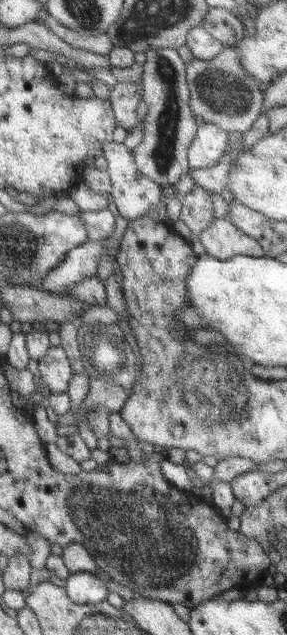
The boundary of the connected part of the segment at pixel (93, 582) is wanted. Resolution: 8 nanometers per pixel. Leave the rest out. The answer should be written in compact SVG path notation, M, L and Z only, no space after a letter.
M89 572L70 573L66 579L66 593L75 604L97 604L107 601L109 589L103 579Z

